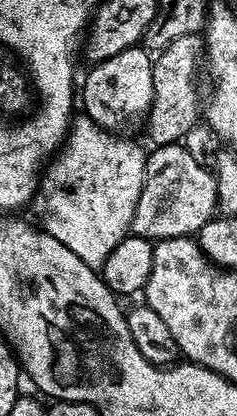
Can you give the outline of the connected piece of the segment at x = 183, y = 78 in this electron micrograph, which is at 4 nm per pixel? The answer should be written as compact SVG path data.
M200 35L196 36L184 36L183 38L175 38L175 42L171 42L171 46L167 46L165 51L156 53L154 62L153 62L153 101L149 107L149 114L145 117L143 121L143 129L149 135L150 145L156 147L167 146L168 144L180 144L185 140L184 136L196 126L197 120L199 124L199 117L203 112L203 100L202 97L197 97L197 67L200 69L203 64L203 40Z

